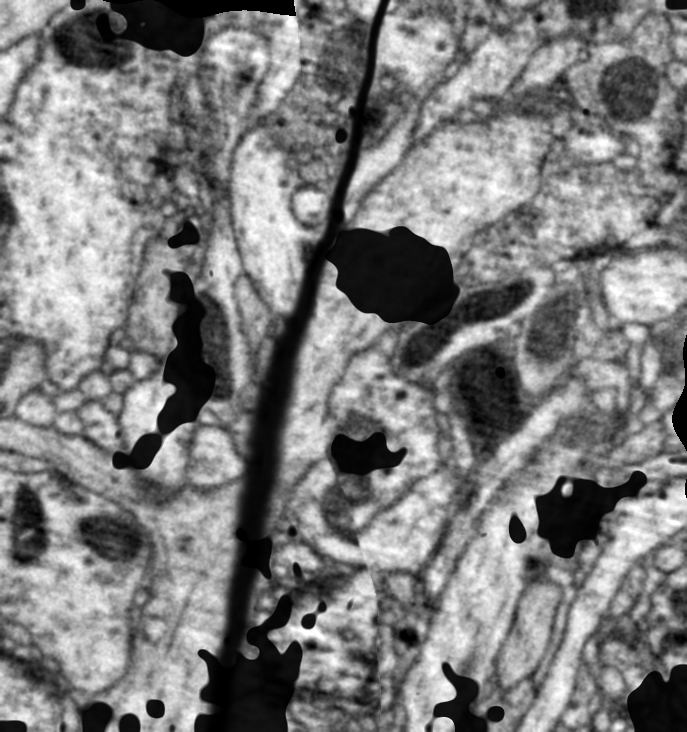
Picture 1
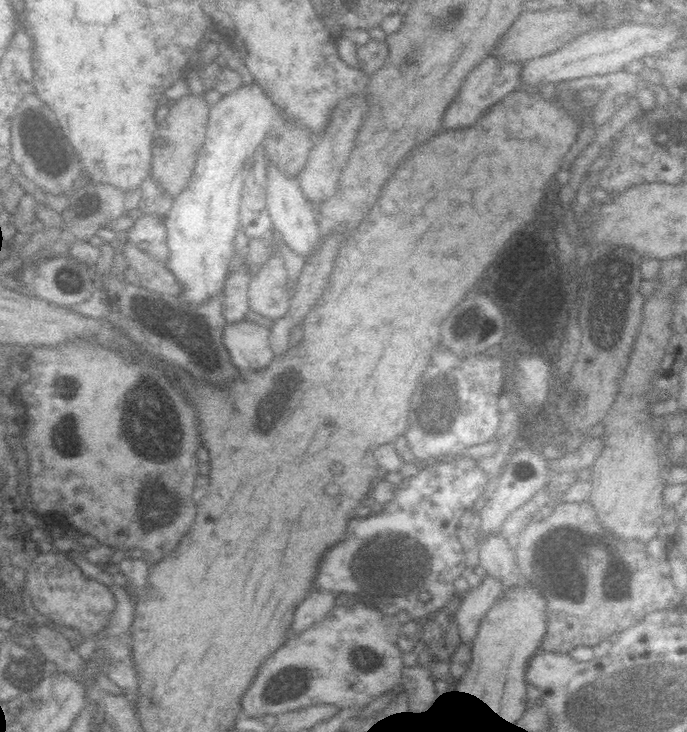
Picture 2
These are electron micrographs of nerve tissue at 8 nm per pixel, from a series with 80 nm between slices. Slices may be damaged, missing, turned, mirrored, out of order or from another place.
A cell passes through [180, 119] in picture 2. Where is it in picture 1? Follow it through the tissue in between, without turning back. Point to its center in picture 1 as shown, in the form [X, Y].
[160, 290]

